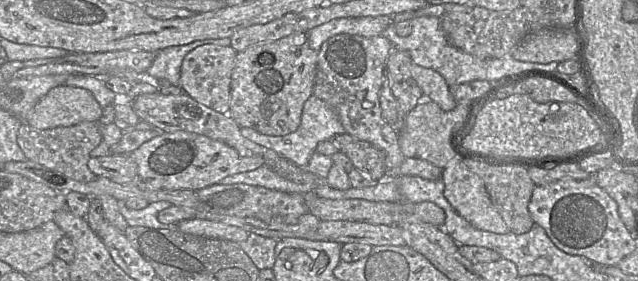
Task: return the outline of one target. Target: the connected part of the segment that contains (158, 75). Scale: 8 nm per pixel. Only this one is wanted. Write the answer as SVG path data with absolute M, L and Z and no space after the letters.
M222 38L198 40L184 45L164 48L156 52L154 61L147 70L148 76L155 80L155 85L158 88L158 80L161 79L168 80L172 85L178 86L181 65L184 57L196 47L209 44L206 42L214 42L214 44L220 46L230 45L229 38Z

